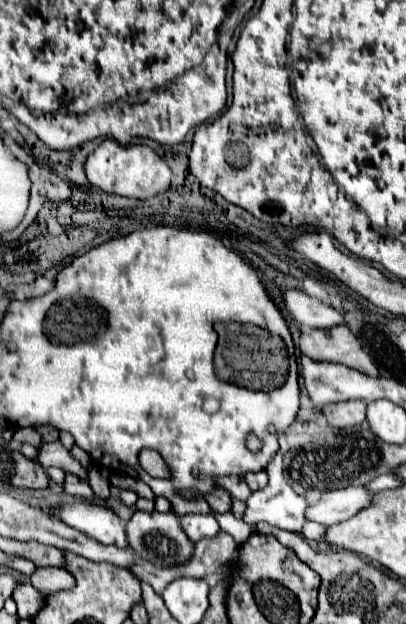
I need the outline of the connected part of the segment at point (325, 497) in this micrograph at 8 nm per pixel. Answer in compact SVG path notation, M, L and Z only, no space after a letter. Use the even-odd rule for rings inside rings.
M348 486L348 488L330 488L320 494L316 502L312 502L306 510L306 520L320 522L320 524L336 524L350 518L372 494L362 486Z

